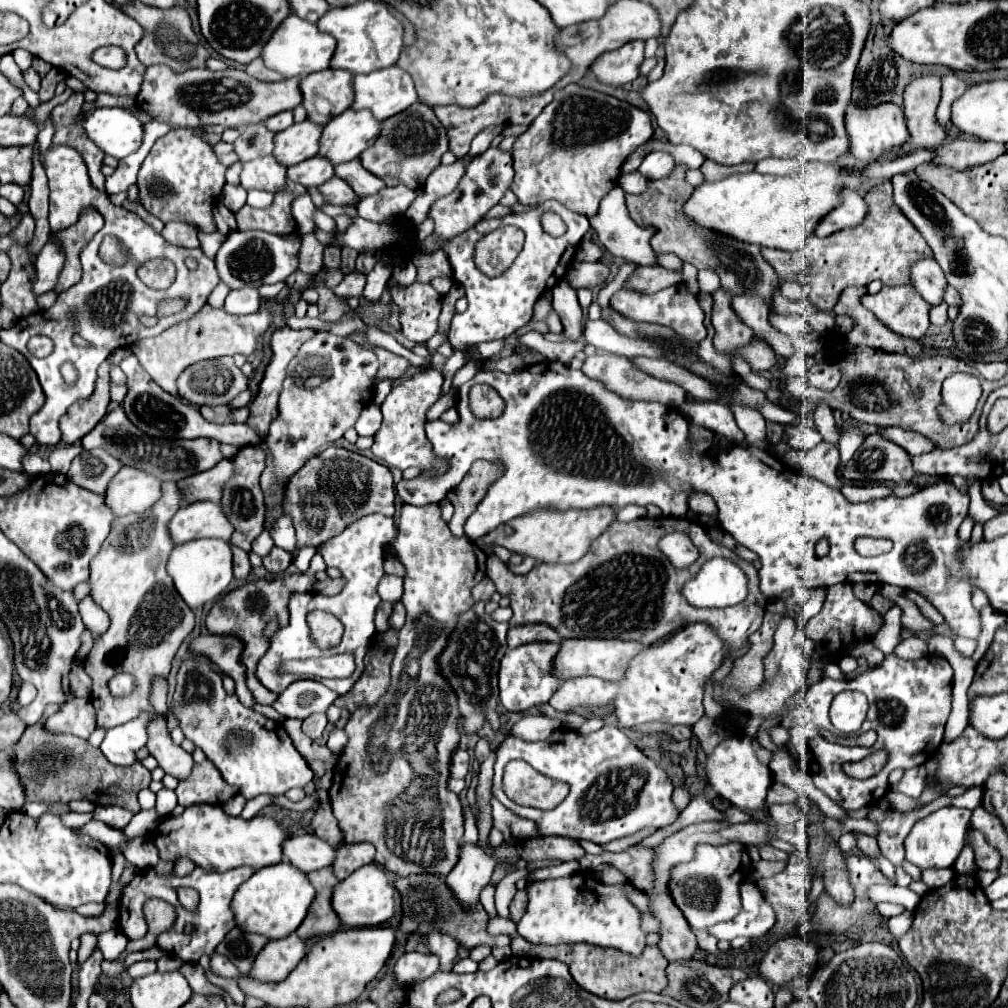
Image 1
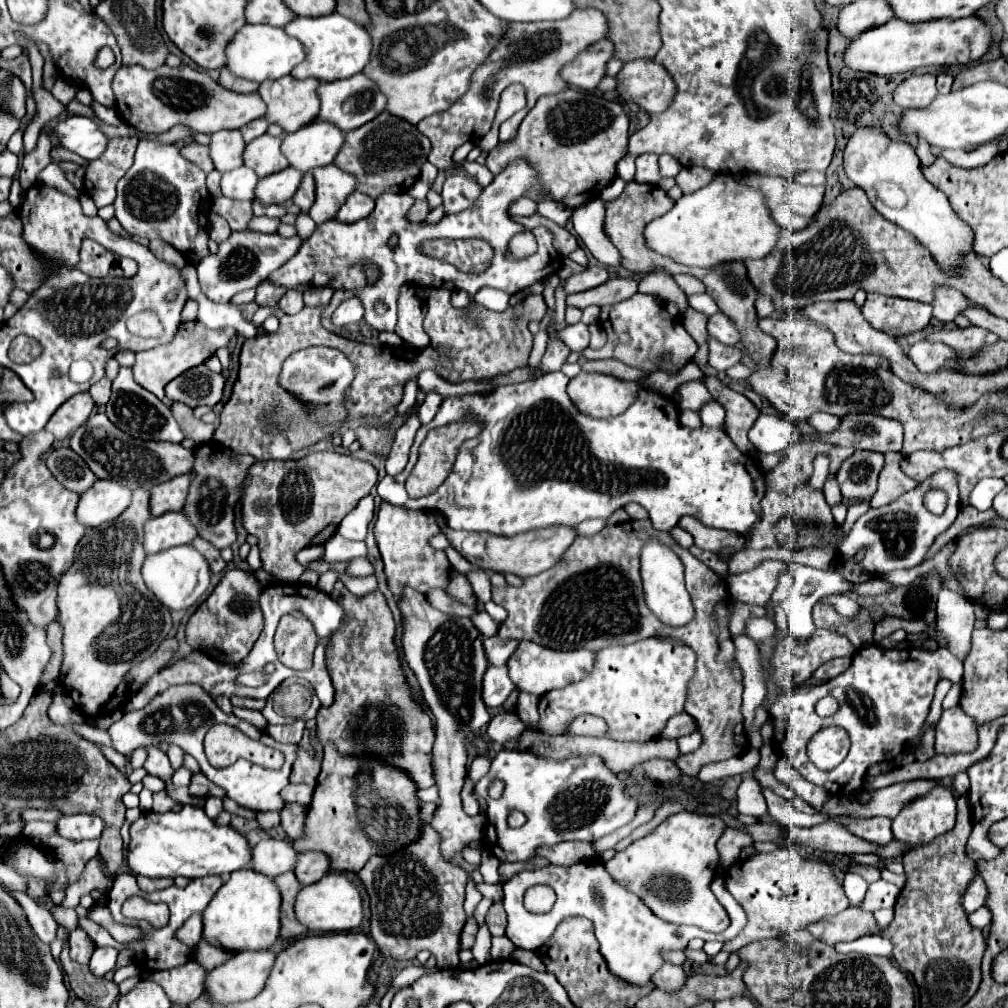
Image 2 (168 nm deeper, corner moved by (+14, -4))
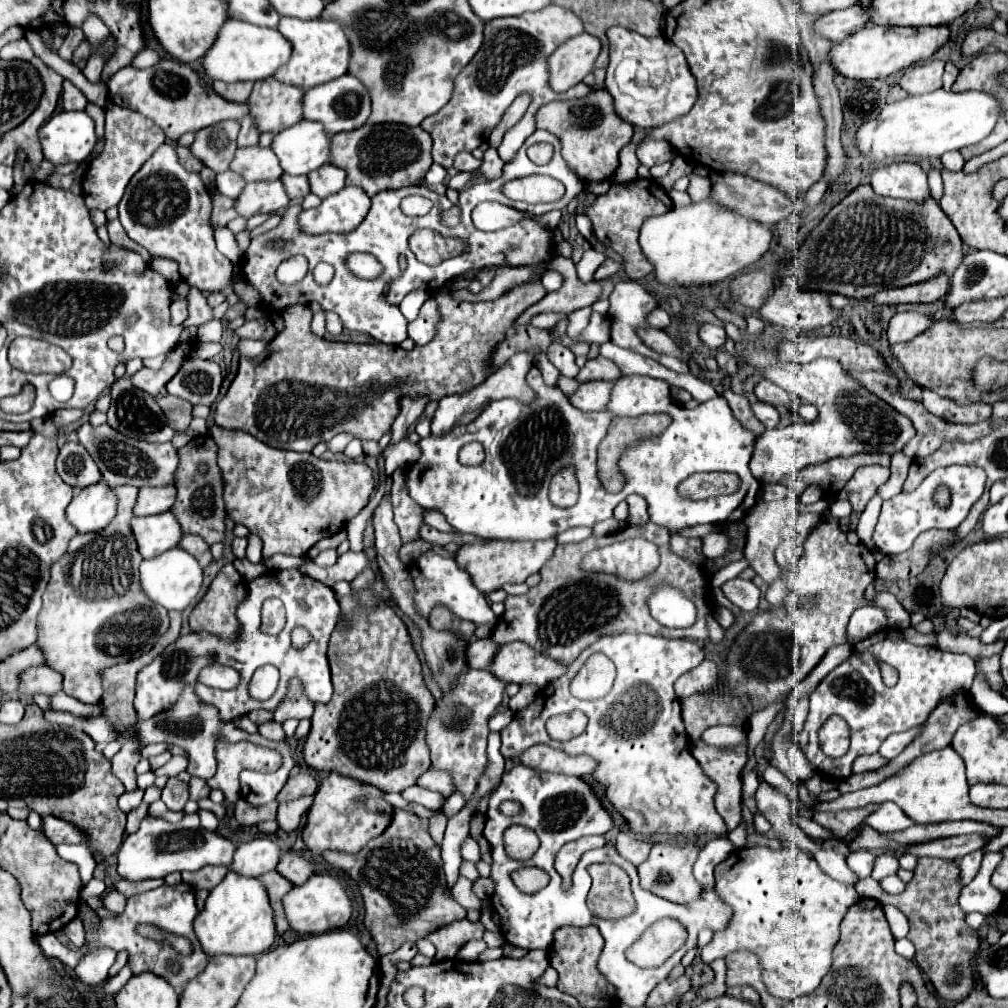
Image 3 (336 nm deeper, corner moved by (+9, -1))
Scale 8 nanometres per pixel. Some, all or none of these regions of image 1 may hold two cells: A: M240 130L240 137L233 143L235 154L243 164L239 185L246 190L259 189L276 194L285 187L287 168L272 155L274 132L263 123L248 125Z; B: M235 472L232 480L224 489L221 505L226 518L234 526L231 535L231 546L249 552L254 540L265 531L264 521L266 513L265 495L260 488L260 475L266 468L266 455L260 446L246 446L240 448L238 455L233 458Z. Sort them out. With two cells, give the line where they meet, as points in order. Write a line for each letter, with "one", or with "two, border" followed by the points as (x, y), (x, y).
A: two, border (271, 154), (257, 156), (243, 164)
B: one

